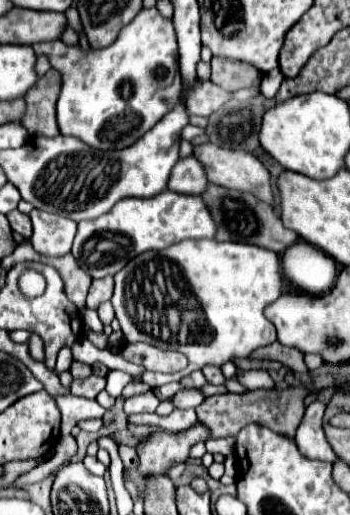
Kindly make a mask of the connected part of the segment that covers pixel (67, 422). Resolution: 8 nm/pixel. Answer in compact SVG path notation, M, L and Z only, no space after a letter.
M57 396L55 398L61 412L61 435L71 434L72 429L83 418L101 418L105 414L105 408L99 406L97 400L79 398L79 396Z

